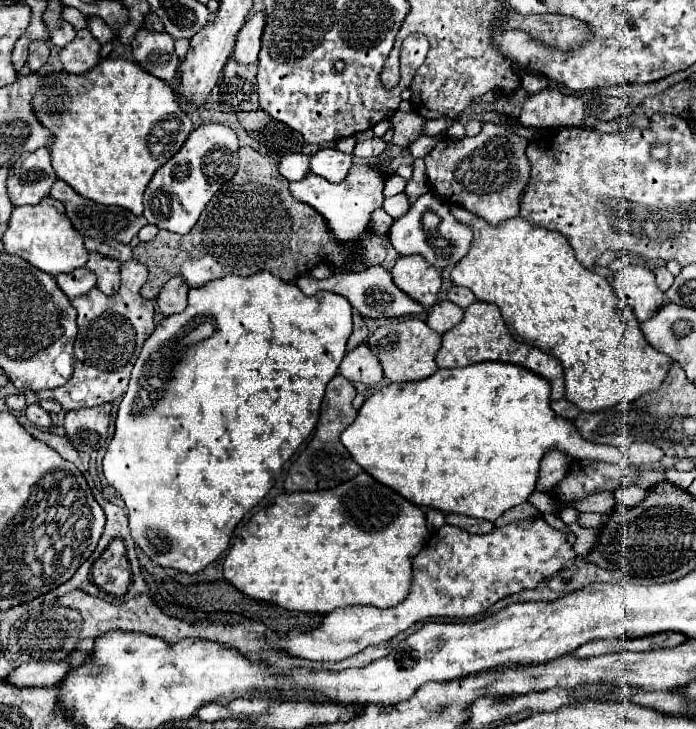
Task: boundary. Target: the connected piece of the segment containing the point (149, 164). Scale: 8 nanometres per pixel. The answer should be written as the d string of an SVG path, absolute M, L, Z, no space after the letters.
M109 57L105 61L101 61L101 65L97 65L97 69L91 69L89 73L83 73L83 75L69 75L67 79L55 83L53 87L49 87L49 81L47 81L47 85L33 97L33 109L37 113L37 119L47 129L51 129L51 133L55 133L55 143L51 147L51 163L53 163L53 169L55 169L57 177L63 179L65 183L69 183L73 189L77 189L77 193L81 193L83 197L89 197L91 201L97 201L101 205L119 205L123 209L129 209L133 215L143 215L143 203L141 203L141 199L143 199L145 185L149 183L149 179L153 177L153 173L161 165L165 165L165 161L169 161L169 157L173 157L173 153L177 153L177 149L181 149L181 145L185 143L185 139L193 131L193 121L181 109L179 97L177 97L175 89L169 83L153 77L151 73L147 73L145 69L141 69L133 61L121 61L121 59L109 59Z

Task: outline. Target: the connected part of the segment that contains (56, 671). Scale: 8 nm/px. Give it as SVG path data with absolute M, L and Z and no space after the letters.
M73 651L69 659L59 661L59 663L39 663L39 661L23 663L13 673L9 673L5 677L5 681L7 681L7 685L15 685L19 689L55 687L57 681L61 681L61 677L65 677L65 669L69 669L69 665L81 665L83 655L85 655L83 651Z

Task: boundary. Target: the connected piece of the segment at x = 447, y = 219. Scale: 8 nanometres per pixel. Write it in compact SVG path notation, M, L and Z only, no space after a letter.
M429 191L413 203L413 207L409 209L409 213L405 213L405 217L395 219L393 227L389 229L389 239L399 255L423 255L433 267L441 271L445 267L457 265L461 257L465 257L465 253L469 251L473 233L469 227L461 225L449 213L449 203L437 199L437 195Z

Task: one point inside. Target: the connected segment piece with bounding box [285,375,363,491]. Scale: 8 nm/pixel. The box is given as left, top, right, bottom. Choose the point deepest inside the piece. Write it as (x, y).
(325, 463)

